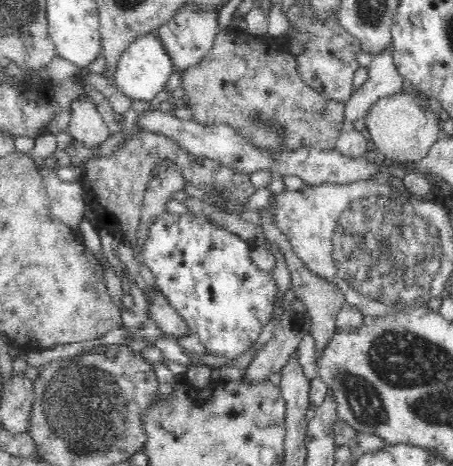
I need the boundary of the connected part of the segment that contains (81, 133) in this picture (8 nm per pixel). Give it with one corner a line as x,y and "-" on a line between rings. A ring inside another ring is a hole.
89,97
81,98
71,104
71,109
68,133
87,148
97,151
107,141
110,132
95,104

